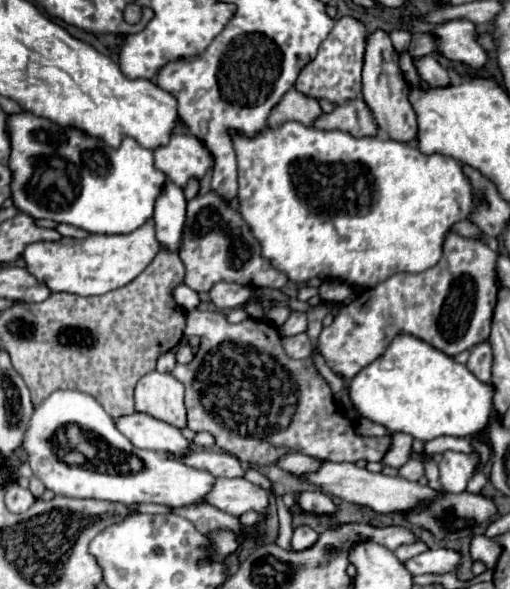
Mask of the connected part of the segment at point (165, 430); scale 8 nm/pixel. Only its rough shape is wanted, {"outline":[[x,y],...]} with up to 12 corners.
{"outline":[[146,413],[120,415],[118,431],[138,449],[188,453],[176,427]]}

